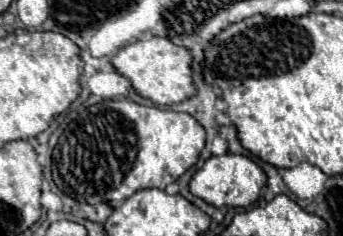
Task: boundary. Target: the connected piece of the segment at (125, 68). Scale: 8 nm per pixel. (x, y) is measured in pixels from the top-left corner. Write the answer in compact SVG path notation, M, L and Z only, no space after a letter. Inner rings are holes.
M146 37L132 45L126 45L112 59L114 67L132 81L132 87L138 95L150 99L156 105L172 105L186 101L196 95L192 81L192 53L186 47L174 45L166 37Z

